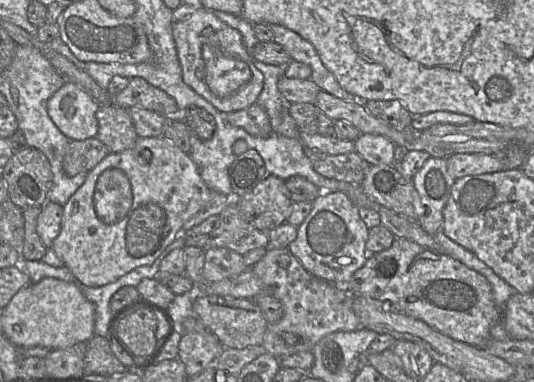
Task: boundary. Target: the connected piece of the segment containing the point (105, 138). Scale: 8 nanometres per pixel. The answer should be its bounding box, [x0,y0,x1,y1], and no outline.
[96,104,138,152]

